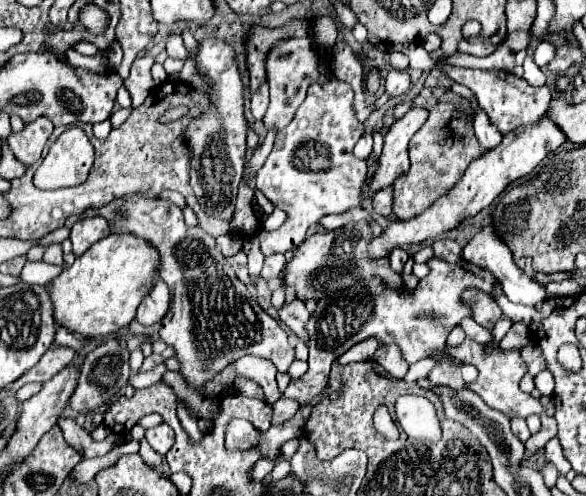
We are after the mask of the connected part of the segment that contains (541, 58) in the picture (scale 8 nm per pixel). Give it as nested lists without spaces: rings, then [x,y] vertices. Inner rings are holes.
[[[544,41],[544,43],[538,43],[538,47],[536,47],[536,51],[534,51],[534,63],[538,65],[538,67],[544,67],[544,65],[548,65],[548,61],[550,59],[554,59],[554,45],[550,45],[550,41]]]

